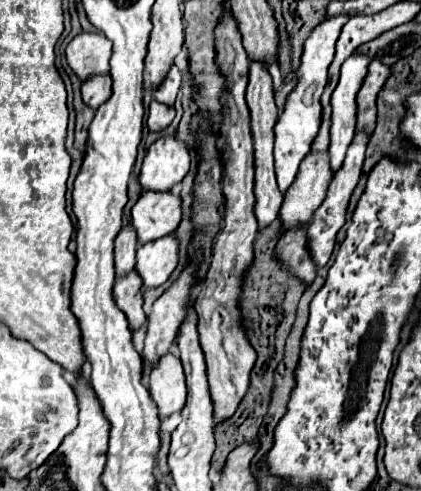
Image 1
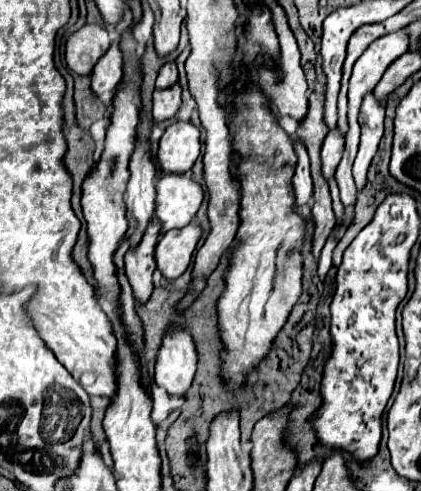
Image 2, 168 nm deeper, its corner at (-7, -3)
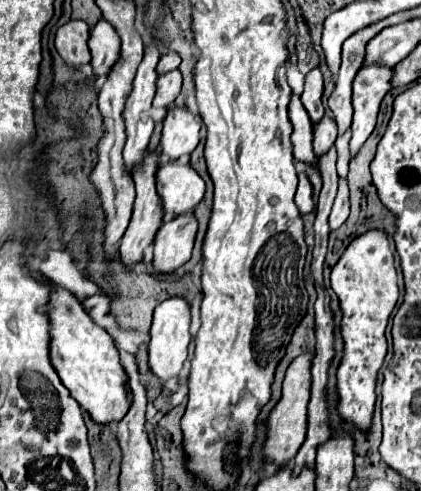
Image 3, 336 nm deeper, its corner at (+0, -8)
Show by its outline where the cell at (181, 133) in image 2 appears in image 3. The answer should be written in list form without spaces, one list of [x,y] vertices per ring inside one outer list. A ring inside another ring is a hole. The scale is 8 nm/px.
[[[171,108],[163,122],[163,136],[161,136],[161,158],[163,160],[177,160],[189,156],[201,140],[201,122],[199,118],[187,108]]]

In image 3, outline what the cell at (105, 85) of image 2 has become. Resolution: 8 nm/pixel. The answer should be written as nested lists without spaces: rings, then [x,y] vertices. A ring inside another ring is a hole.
[[[101,18],[97,24],[91,26],[91,32],[89,32],[89,50],[93,56],[91,66],[99,80],[105,80],[109,70],[117,62],[119,46],[121,46],[119,34],[107,20]]]

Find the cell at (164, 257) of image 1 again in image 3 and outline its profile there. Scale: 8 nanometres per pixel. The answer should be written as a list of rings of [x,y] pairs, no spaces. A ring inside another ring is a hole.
[[[193,212],[175,216],[163,222],[155,236],[155,272],[173,272],[191,258],[193,242],[197,234],[197,220]]]

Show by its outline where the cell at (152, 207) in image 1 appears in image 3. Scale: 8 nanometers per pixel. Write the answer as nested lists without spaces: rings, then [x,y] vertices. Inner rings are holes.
[[[183,158],[181,160],[169,160],[157,172],[157,192],[163,200],[165,212],[171,212],[173,216],[179,216],[179,214],[191,212],[199,204],[199,200],[205,194],[205,182],[187,160],[183,160]]]

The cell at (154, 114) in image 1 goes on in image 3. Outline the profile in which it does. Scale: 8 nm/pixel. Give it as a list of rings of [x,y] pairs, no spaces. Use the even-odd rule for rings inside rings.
[[[173,70],[167,74],[161,74],[157,80],[157,94],[153,98],[155,108],[167,108],[181,90],[181,72]]]

